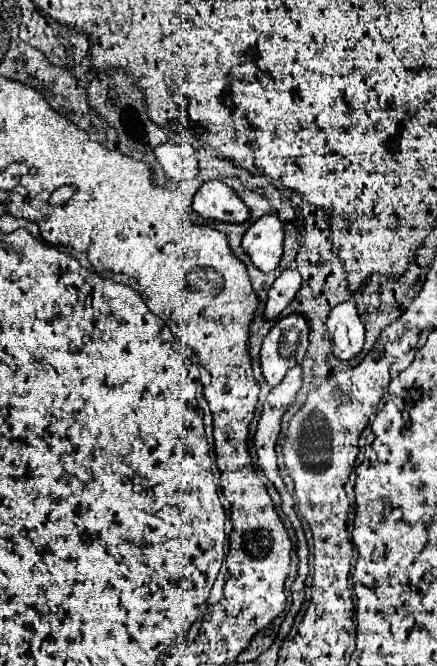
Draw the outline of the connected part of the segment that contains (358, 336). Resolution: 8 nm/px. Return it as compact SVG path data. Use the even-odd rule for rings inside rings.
M354 300L338 304L330 316L326 326L332 341L332 353L340 360L354 358L364 344L364 324L360 322Z

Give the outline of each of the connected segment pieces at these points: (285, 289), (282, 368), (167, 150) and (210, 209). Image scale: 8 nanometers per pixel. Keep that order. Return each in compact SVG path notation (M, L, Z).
M284 270L278 280L272 284L268 292L268 304L266 304L266 320L274 322L280 312L294 300L296 292L302 286L302 276L296 270Z
M300 314L284 316L262 342L262 372L270 386L282 382L284 374L302 362L308 348L308 322Z
M160 144L154 154L170 180L184 182L198 176L198 158L190 144Z
M204 182L194 196L194 210L202 218L242 224L250 218L248 206L224 182Z

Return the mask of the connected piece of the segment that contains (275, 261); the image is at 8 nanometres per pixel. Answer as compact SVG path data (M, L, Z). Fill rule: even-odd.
M268 214L256 220L244 234L242 248L248 252L252 264L262 272L272 272L278 268L284 254L284 224L278 216Z

